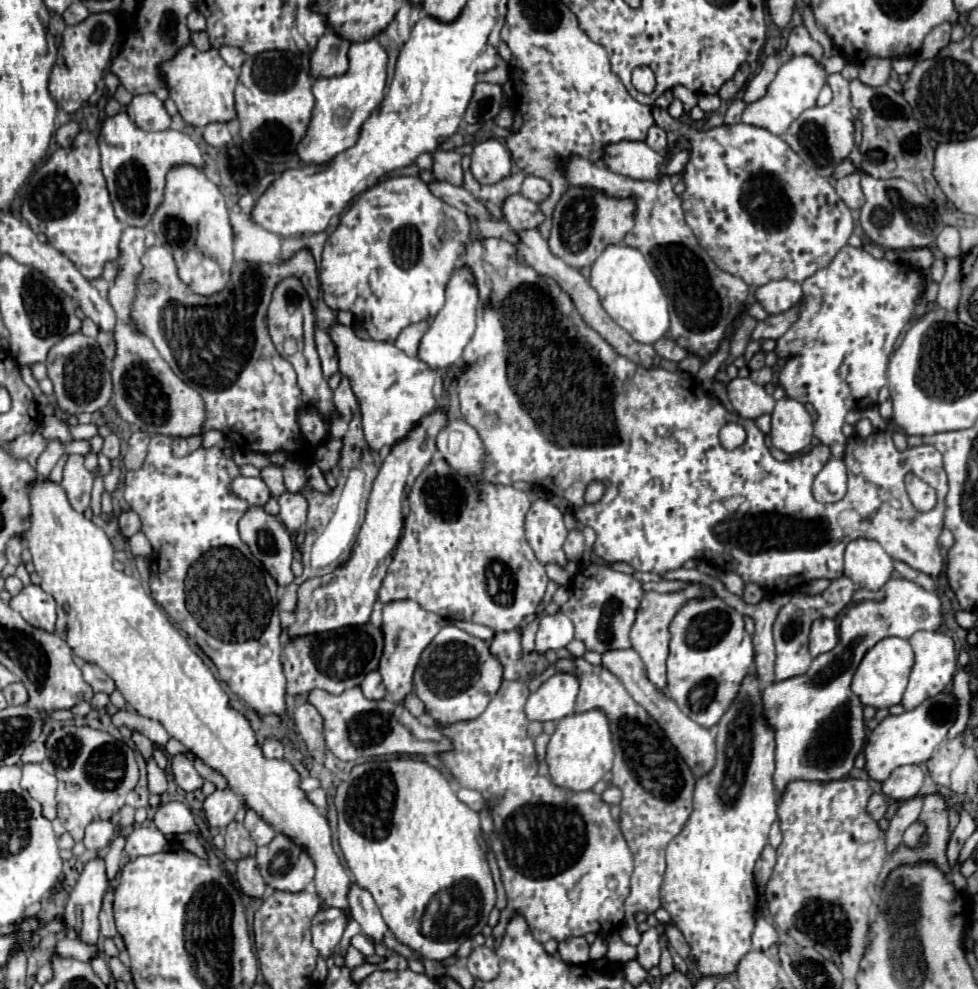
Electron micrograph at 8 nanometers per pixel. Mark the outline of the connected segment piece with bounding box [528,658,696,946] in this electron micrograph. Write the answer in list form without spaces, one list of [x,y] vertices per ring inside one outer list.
[[[584,658],[558,660],[540,678],[528,682],[530,692],[534,692],[548,676],[556,672],[572,672],[578,676],[580,694],[576,700],[576,712],[600,708],[610,718],[610,728],[616,746],[612,784],[622,790],[620,830],[628,842],[630,852],[634,854],[632,890],[624,902],[626,916],[620,926],[620,936],[626,944],[636,946],[640,942],[640,932],[636,928],[638,924],[634,916],[638,912],[654,914],[660,908],[660,884],[666,868],[664,852],[668,842],[682,830],[692,812],[692,794],[696,778],[692,776],[686,762],[680,760],[676,748],[670,744],[660,726],[648,716],[648,712],[640,704],[632,700],[622,682],[610,670],[592,666]]]

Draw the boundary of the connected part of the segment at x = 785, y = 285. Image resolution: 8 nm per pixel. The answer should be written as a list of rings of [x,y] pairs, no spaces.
[[[776,280],[760,286],[754,296],[768,314],[780,314],[802,300],[802,286],[792,280]]]

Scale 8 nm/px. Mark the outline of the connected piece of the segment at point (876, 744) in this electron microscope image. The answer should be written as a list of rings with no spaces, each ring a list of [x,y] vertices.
[[[942,692],[934,698],[928,698],[918,708],[906,710],[900,716],[884,718],[872,730],[872,734],[866,738],[866,744],[864,744],[868,776],[872,780],[884,782],[890,776],[890,772],[898,766],[920,766],[922,772],[923,767],[928,770],[926,762],[934,756],[936,748],[946,740],[948,728],[952,726],[954,720],[956,720],[956,700],[952,692]]]

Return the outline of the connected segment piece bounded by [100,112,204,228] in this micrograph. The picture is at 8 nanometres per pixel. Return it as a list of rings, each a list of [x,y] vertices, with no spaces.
[[[120,112],[112,118],[106,118],[100,130],[100,146],[102,156],[102,172],[108,182],[110,200],[114,204],[116,218],[124,226],[148,226],[156,206],[162,202],[166,174],[174,166],[192,164],[196,168],[204,168],[204,156],[198,144],[178,130],[162,130],[162,132],[146,132],[138,128],[126,112]]]

